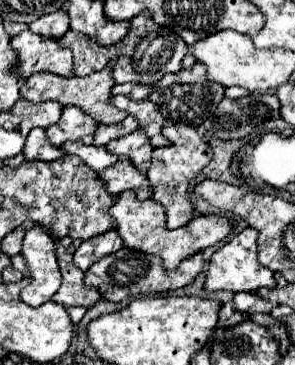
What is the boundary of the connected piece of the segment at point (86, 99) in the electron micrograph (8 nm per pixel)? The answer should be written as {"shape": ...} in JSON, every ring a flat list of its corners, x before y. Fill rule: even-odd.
{"shape":[[113,62,107,64,101,72,95,72,91,76,73,76,73,78,63,78,51,72,39,72,33,74,25,80,23,88,21,88,21,98,29,100,29,102,45,102,45,100,61,100,61,104,69,106,81,106,83,112,89,112,95,120,99,120,101,124,117,124,121,120,125,120,129,114,123,110,117,110,111,104,111,88,113,88]]}

